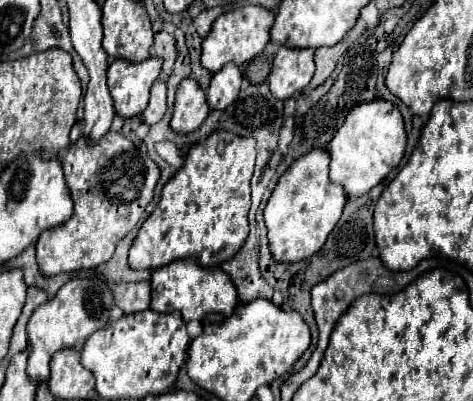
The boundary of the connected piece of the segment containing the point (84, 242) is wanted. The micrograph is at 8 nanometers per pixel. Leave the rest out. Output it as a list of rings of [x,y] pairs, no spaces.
[[[107,131],[99,143],[87,143],[87,139],[79,135],[79,139],[69,145],[61,165],[75,203],[75,213],[69,221],[43,231],[37,239],[37,265],[47,277],[95,269],[109,261],[117,241],[141,219],[159,181],[159,169],[147,151],[113,131]]]

